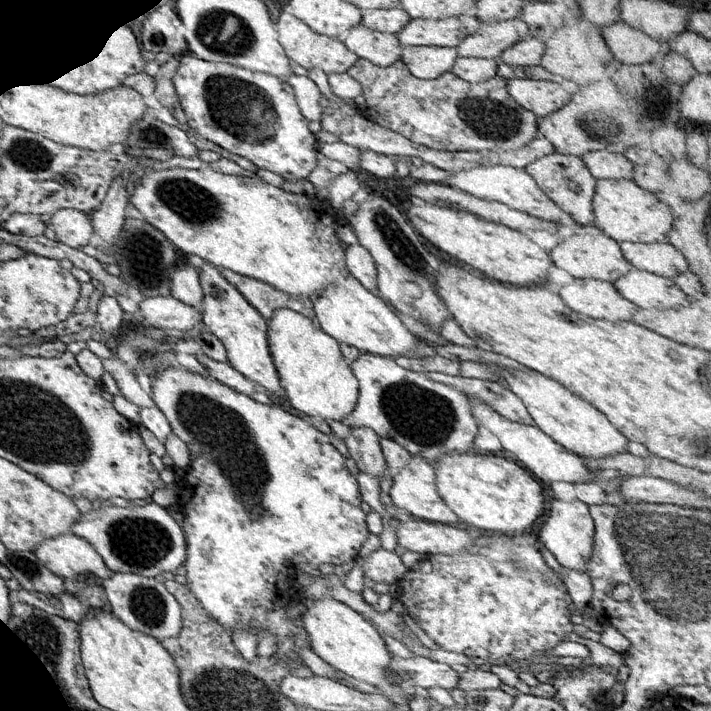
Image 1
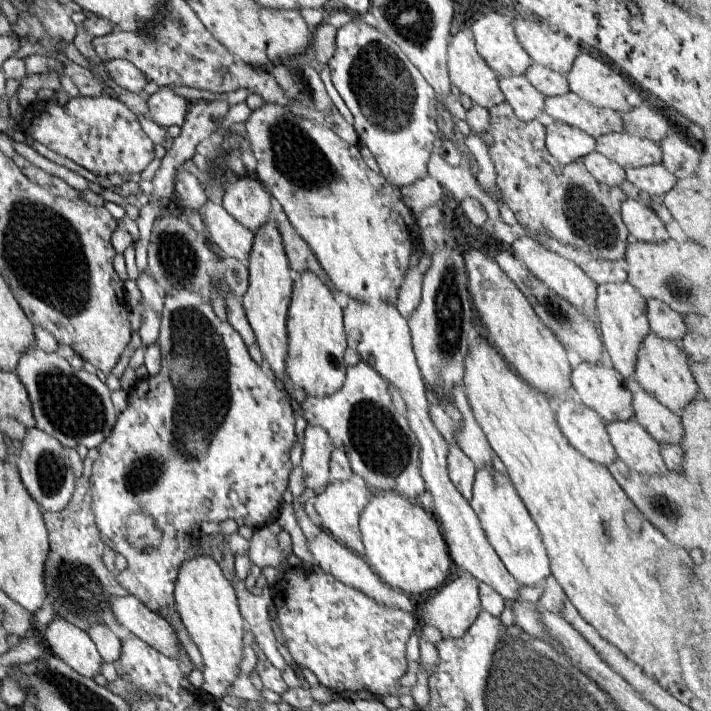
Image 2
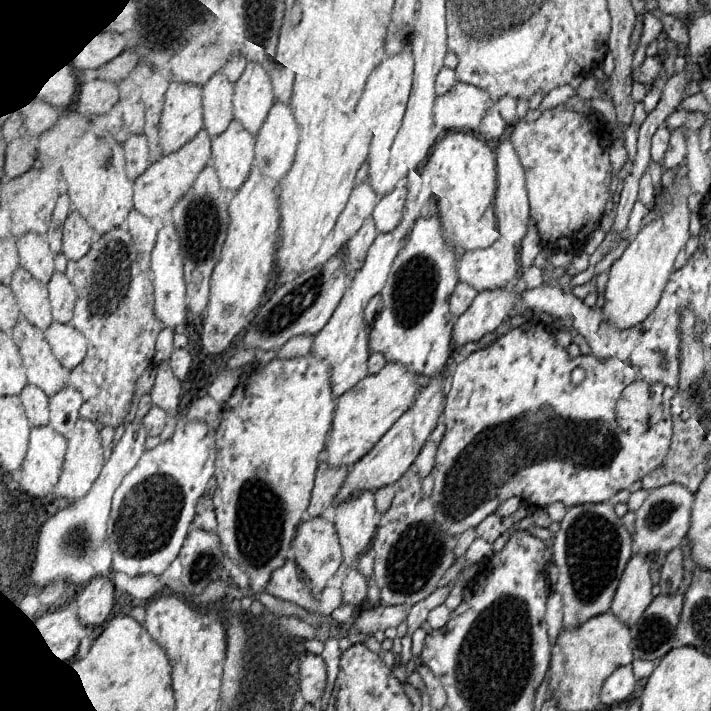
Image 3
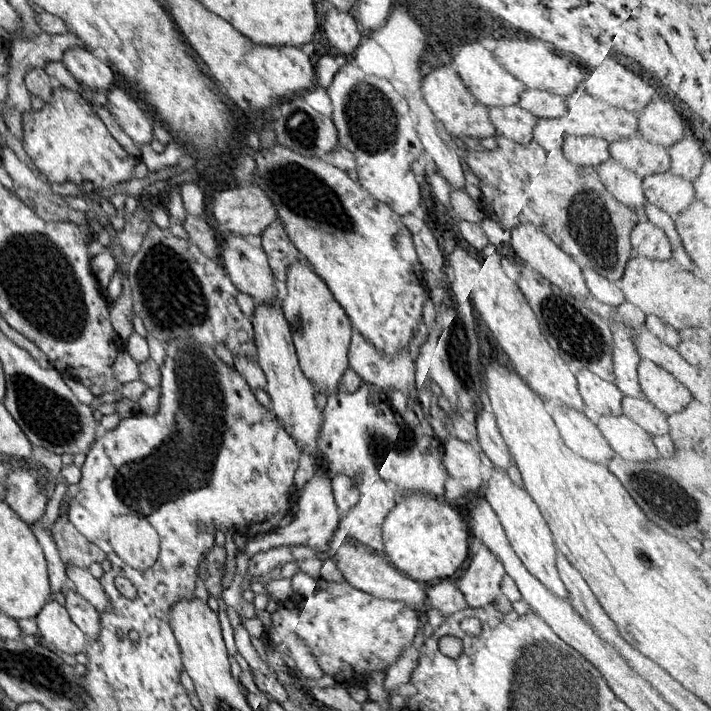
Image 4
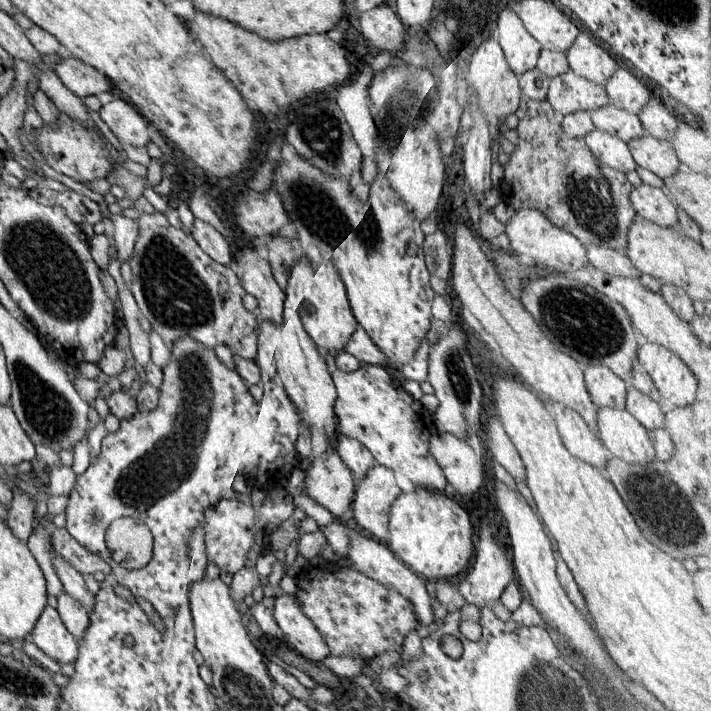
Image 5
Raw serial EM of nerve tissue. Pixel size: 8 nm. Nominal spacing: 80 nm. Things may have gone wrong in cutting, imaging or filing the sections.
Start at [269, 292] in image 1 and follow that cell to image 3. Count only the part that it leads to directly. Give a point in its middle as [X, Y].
[327, 480]

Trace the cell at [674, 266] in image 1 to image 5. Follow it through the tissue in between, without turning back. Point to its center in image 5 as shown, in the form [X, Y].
[648, 412]

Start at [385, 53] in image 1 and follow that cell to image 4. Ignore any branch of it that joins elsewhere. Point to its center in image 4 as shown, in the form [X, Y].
[512, 121]

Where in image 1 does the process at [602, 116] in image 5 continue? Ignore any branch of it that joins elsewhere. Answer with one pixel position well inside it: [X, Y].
[490, 42]

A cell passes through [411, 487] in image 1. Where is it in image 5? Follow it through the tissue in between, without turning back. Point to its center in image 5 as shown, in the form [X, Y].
[375, 492]

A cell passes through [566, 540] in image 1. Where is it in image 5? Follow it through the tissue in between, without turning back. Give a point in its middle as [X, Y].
[493, 571]

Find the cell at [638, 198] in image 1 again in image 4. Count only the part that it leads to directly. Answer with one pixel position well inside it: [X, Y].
[663, 390]

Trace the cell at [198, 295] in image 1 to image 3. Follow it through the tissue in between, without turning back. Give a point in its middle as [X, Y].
[315, 547]

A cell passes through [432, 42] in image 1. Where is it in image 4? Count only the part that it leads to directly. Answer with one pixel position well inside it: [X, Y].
[584, 116]

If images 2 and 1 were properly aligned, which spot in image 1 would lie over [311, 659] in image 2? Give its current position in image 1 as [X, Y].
[470, 640]

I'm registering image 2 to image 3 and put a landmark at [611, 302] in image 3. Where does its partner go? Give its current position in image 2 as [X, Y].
[214, 584]

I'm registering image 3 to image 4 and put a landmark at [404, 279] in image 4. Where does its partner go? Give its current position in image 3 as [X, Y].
[270, 377]

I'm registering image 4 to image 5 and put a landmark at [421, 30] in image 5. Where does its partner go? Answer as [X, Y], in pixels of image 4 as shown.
[376, 43]

